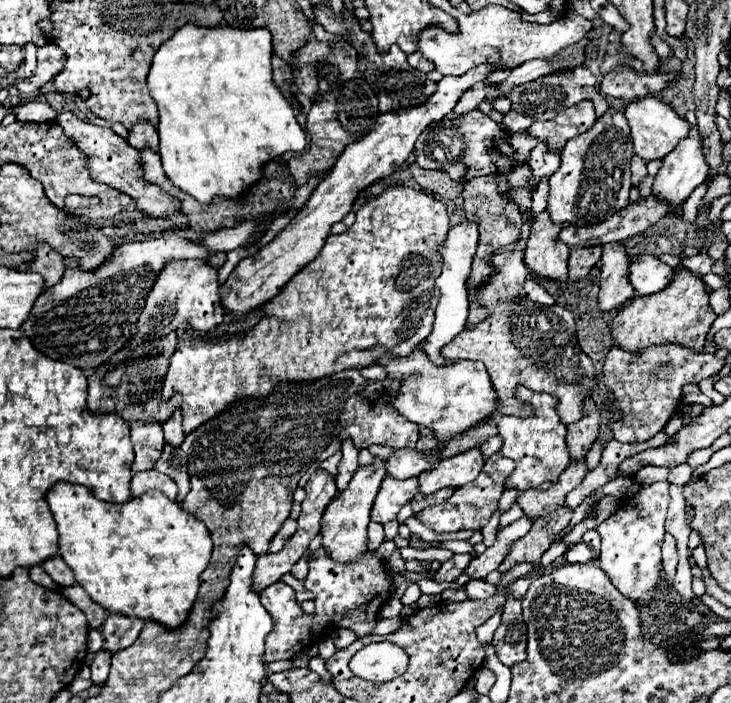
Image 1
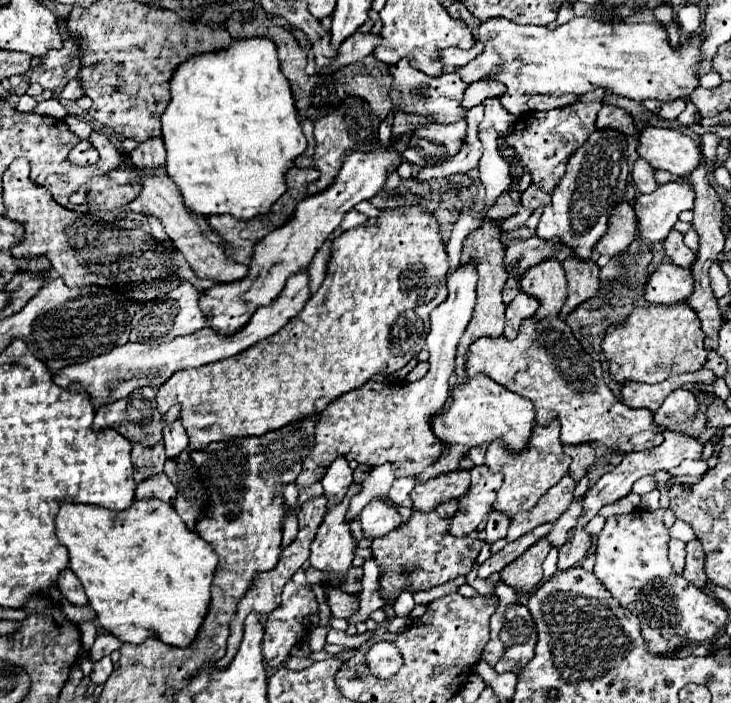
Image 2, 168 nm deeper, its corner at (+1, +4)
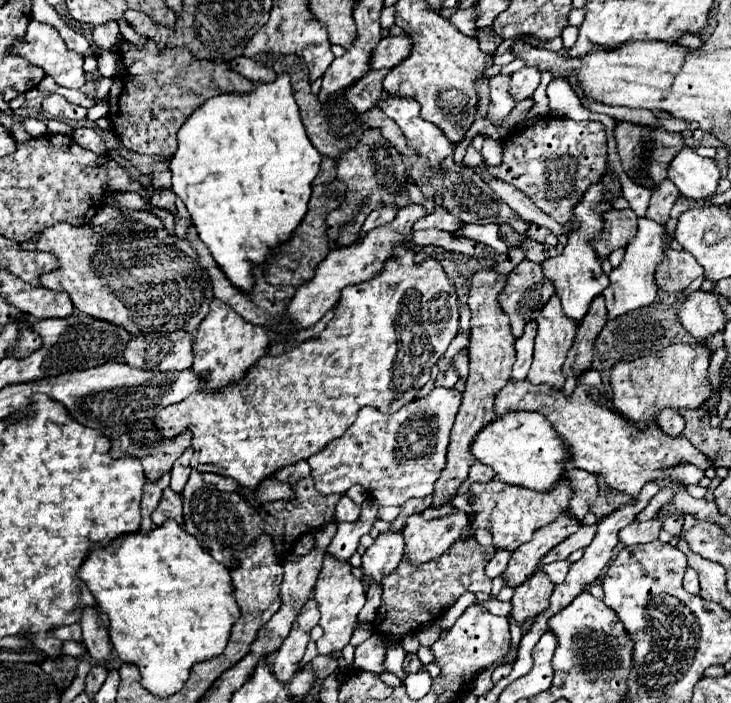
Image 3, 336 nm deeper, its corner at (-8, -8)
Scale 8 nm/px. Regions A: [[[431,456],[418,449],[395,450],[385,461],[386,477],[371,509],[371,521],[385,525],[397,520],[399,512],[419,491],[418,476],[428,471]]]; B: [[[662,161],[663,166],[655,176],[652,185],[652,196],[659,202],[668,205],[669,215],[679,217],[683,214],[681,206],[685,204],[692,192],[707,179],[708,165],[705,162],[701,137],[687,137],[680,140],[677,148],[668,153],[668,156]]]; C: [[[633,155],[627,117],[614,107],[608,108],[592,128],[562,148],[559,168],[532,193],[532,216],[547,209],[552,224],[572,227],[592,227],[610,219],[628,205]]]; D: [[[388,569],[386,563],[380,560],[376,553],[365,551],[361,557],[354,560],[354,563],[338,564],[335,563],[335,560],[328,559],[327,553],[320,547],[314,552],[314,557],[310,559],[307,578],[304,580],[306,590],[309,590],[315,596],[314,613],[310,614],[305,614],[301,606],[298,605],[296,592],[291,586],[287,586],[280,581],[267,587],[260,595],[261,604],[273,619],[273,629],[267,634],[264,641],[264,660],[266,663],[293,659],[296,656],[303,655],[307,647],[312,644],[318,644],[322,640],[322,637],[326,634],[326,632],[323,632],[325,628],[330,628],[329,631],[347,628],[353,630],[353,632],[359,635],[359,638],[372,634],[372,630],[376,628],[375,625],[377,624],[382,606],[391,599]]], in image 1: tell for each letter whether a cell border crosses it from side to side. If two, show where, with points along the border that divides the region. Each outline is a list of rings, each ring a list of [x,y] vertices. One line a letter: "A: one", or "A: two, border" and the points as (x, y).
A: two, border (386, 477), (389, 476), (394, 479), (405, 479), (413, 475), (417, 477)
B: one
C: two, border (549, 179), (547, 194), (546, 208)
D: one

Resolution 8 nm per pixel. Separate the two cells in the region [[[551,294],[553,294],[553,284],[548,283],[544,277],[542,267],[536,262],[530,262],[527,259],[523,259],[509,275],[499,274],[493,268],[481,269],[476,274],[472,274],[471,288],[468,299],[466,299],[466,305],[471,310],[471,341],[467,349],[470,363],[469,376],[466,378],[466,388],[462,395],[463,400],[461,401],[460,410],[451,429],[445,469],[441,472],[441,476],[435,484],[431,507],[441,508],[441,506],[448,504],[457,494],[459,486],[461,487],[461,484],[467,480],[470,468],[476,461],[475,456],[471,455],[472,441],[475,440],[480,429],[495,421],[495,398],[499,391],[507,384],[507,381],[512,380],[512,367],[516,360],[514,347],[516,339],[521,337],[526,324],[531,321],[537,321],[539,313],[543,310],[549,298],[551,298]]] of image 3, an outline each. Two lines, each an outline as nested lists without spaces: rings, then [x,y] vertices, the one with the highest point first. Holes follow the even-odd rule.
[[[523,259],[507,275],[507,282],[497,298],[501,311],[509,317],[511,334],[519,339],[525,325],[537,321],[539,313],[553,294],[553,284],[548,283],[542,267]]]
[[[493,268],[481,269],[478,270],[476,274],[472,274],[471,288],[469,290],[468,299],[466,299],[466,305],[468,305],[471,310],[471,341],[467,349],[470,363],[469,376],[466,378],[466,388],[462,395],[463,400],[461,401],[460,410],[451,429],[445,469],[441,472],[441,476],[435,484],[434,492],[432,494],[431,507],[433,508],[441,508],[441,506],[448,504],[457,494],[459,486],[461,487],[461,484],[467,480],[470,468],[476,461],[475,456],[471,455],[472,441],[475,440],[480,429],[485,428],[485,426],[491,424],[492,421],[495,421],[495,398],[499,391],[507,384],[507,381],[512,380],[512,367],[516,360],[516,351],[514,347],[516,339],[514,339],[513,334],[511,334],[509,317],[501,311],[499,301],[497,300],[503,287],[505,287],[506,282],[507,275],[499,274]]]

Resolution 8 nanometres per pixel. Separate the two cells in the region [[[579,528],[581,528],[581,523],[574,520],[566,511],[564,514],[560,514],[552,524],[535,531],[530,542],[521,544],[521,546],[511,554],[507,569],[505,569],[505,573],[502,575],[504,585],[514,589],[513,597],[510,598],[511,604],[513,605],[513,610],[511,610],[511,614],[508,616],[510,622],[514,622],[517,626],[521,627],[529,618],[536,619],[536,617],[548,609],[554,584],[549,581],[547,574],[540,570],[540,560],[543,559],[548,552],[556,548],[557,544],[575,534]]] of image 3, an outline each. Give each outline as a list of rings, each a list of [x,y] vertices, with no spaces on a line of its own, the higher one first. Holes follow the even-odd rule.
[[[566,511],[560,514],[552,524],[535,531],[530,542],[521,544],[511,554],[507,569],[502,575],[504,585],[514,589],[527,582],[535,571],[539,571],[540,560],[556,548],[557,544],[575,534],[579,528],[581,523],[574,520]]]
[[[540,569],[524,584],[514,588],[513,597],[510,598],[513,605],[508,619],[517,626],[523,626],[529,618],[536,619],[545,612],[550,605],[550,598],[554,589],[554,584],[549,581],[547,574]]]

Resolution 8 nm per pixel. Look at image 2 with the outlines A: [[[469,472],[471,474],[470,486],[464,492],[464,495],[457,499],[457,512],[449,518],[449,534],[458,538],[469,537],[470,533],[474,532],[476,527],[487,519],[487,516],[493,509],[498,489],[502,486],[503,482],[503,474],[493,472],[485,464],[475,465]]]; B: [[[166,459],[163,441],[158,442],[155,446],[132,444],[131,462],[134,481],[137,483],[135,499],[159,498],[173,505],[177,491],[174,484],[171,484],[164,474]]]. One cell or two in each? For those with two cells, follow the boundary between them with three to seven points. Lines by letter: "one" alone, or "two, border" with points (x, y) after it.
A: one
B: two, border (162, 471), (150, 475), (137, 483)

